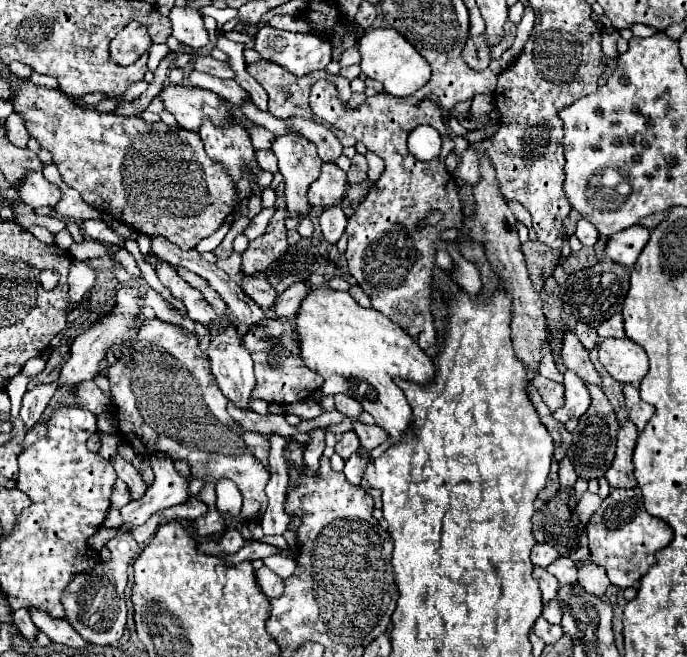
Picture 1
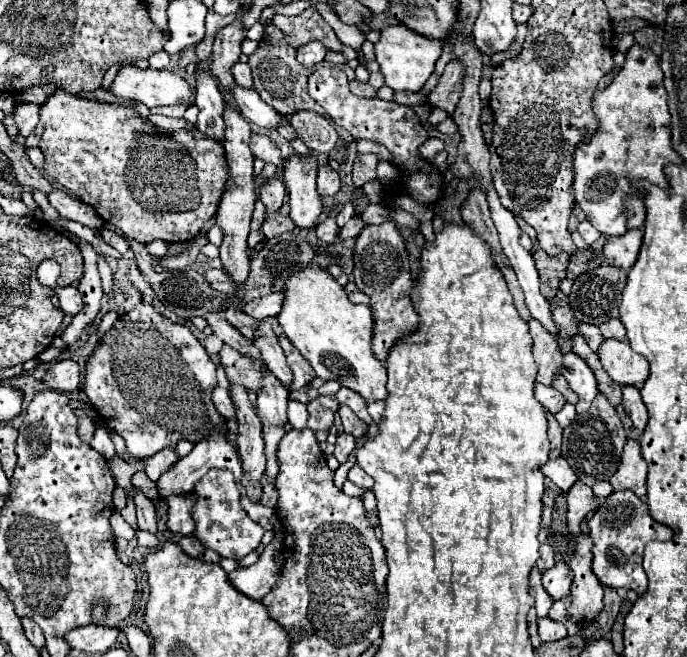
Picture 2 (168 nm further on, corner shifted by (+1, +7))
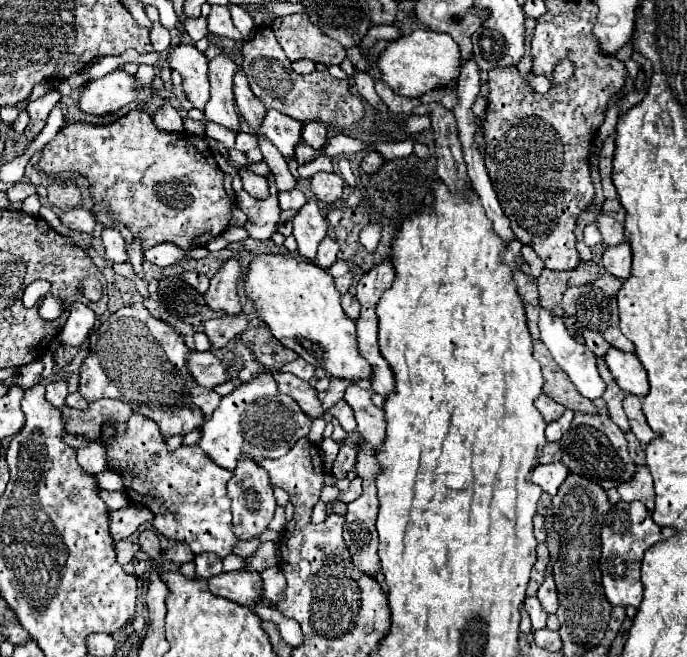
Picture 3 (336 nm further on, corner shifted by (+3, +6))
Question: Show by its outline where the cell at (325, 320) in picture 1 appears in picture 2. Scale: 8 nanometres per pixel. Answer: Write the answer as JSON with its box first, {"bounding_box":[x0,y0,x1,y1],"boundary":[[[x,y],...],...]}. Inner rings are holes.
{"bounding_box":[278,267,386,403],"boundary":[[[306,267],[286,279],[282,311],[278,323],[282,325],[290,343],[312,365],[324,381],[334,379],[342,387],[360,393],[368,403],[386,399],[386,367],[374,359],[372,353],[372,311],[368,305],[354,305],[348,301],[344,287],[320,267]]]}

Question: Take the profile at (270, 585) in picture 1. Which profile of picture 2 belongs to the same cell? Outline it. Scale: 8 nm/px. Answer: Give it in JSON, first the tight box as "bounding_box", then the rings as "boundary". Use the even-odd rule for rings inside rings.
{"bounding_box":[228,533,283,601],"boundary":[[[278,533],[273,540],[264,548],[262,557],[250,565],[240,567],[232,573],[228,573],[228,579],[236,591],[242,591],[242,595],[262,601],[262,597],[274,587],[280,567],[274,563],[274,554],[283,549],[282,538]]]}

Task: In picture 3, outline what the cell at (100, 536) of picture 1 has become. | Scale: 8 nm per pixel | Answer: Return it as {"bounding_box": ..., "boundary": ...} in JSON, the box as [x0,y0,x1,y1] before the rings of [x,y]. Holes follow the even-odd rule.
{"bounding_box":[109,504,154,541],"boundary":[[[130,504],[120,510],[110,512],[109,518],[110,536],[114,538],[114,541],[119,541],[132,535],[139,526],[152,520],[154,515],[146,507],[140,508],[140,506]]]}

